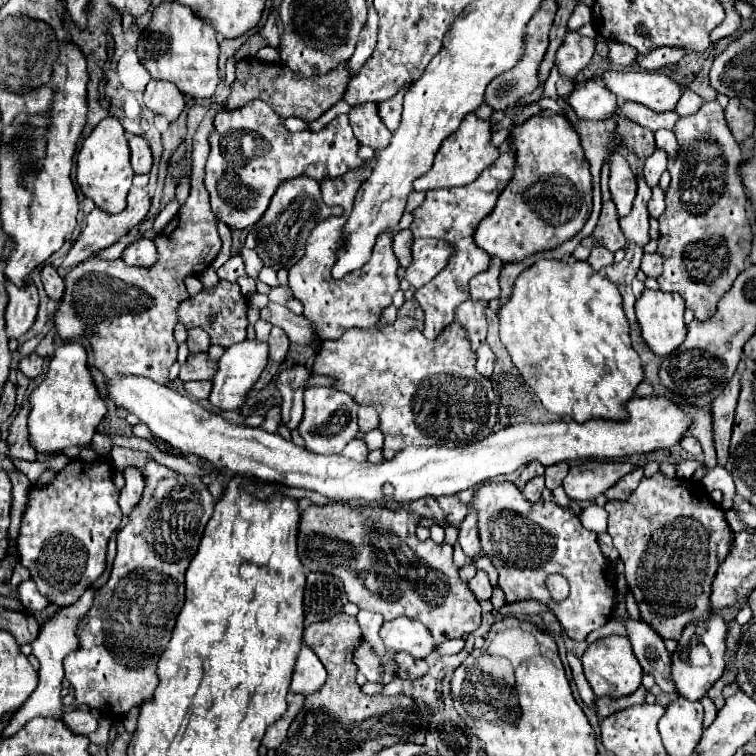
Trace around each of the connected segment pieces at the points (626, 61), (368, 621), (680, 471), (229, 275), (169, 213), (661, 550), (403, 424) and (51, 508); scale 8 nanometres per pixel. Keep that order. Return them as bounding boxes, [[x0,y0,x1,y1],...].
[[608,42,636,66],[356,610,386,654],[676,460,700,478],[218,254,246,282],[154,198,174,232],[606,472,732,640],[312,298,498,458],[18,456,122,606]]

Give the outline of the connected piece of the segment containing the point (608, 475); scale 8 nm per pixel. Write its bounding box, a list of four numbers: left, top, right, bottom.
[564,460,636,502]

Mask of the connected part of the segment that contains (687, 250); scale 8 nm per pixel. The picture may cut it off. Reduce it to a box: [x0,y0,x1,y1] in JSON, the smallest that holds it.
[658,102,750,320]

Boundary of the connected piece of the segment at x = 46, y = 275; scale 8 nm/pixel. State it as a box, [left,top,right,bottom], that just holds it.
[40,264,64,300]

